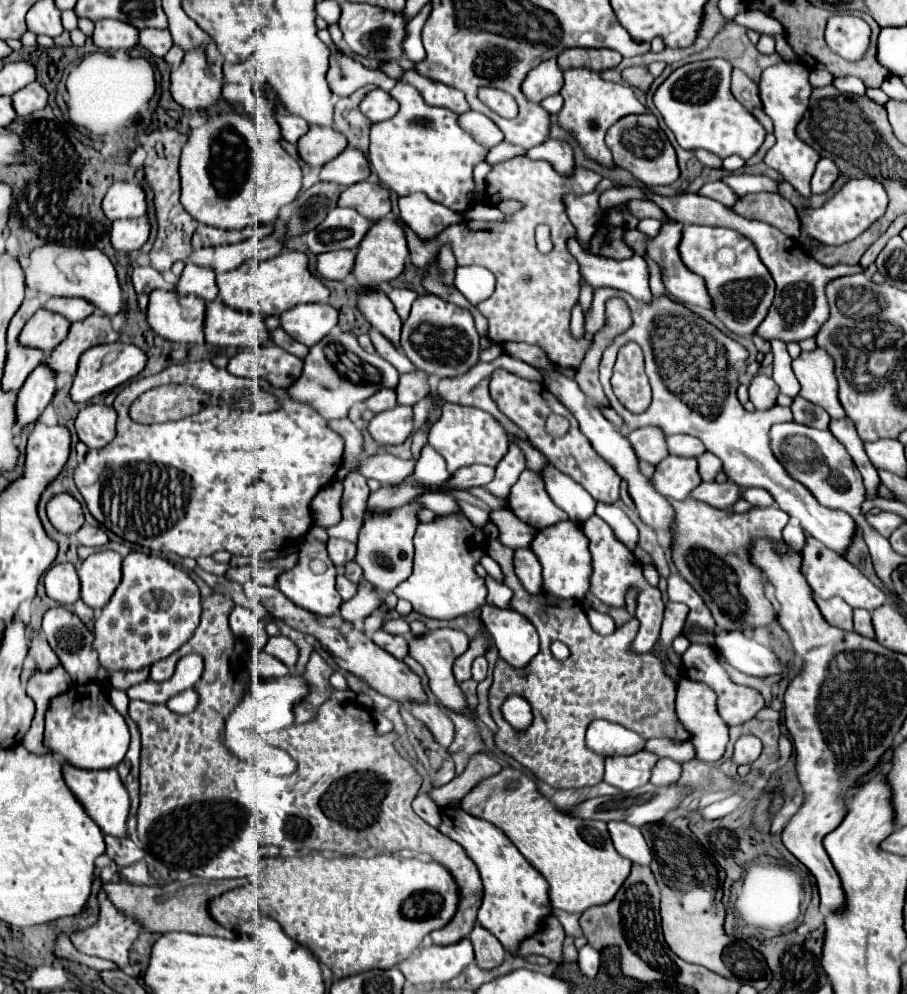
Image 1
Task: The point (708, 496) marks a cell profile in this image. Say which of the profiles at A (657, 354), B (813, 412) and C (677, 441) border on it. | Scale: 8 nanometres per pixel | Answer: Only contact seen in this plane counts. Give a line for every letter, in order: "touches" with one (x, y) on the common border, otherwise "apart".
A: touches (734, 483)
B: apart
C: apart

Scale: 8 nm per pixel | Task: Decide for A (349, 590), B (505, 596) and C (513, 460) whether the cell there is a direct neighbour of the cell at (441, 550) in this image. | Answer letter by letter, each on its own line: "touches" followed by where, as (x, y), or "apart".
A: apart
B: touches (487, 589)
C: apart

